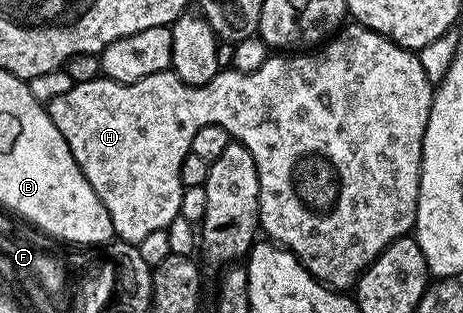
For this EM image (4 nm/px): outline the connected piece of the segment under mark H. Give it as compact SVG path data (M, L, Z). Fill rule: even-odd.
M347 23L341 31L331 35L317 50L306 50L301 54L271 54L264 62L264 66L260 66L260 70L251 72L220 70L212 78L212 82L207 84L185 84L173 70L148 74L148 78L140 78L131 84L121 84L105 78L97 79L79 79L68 90L64 90L64 94L48 101L48 111L52 122L56 122L56 130L64 134L64 142L68 142L68 150L72 150L72 158L76 158L84 178L88 178L88 186L92 186L92 190L96 190L96 198L104 202L104 210L108 210L108 218L112 218L117 239L138 245L140 238L152 234L152 230L167 229L179 216L183 189L180 182L180 166L190 152L196 130L200 130L200 126L205 124L226 125L231 137L252 154L260 178L258 223L261 231L267 232L270 235L267 237L273 243L287 248L306 267L308 274L312 274L319 282L327 284L334 291L346 292L353 289L362 276L362 271L388 245L396 242L396 238L411 235L414 231L422 173L422 143L428 126L428 114L434 101L434 88L432 81L424 74L424 66L420 66L417 51L402 48L387 36L376 34L362 24Z

